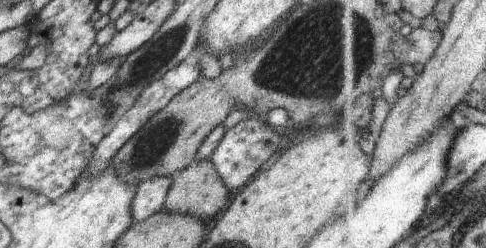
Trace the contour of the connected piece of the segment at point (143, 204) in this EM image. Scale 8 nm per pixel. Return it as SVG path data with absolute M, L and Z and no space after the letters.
M159 176L140 181L131 206L134 223L145 221L159 213L173 183L173 176Z

